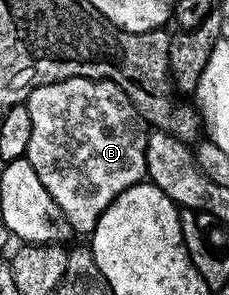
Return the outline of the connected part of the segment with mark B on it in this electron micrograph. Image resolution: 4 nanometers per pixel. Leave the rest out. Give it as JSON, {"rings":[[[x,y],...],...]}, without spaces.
{"rings":[[[67,78],[51,82],[47,86],[39,86],[39,90],[29,95],[27,105],[31,114],[31,140],[25,156],[31,166],[35,166],[39,182],[47,186],[47,194],[51,194],[59,210],[63,210],[74,233],[92,233],[103,210],[107,210],[107,206],[111,206],[111,202],[123,194],[123,190],[146,179],[150,125],[146,124],[125,91],[110,80]]]}

